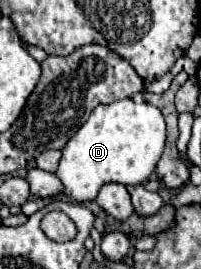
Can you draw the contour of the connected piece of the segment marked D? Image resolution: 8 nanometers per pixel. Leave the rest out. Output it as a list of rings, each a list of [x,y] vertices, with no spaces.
[[[119,99],[97,105],[87,123],[63,147],[63,157],[55,175],[63,181],[65,193],[79,203],[93,201],[103,183],[147,183],[163,153],[165,133],[163,113],[149,103]]]

